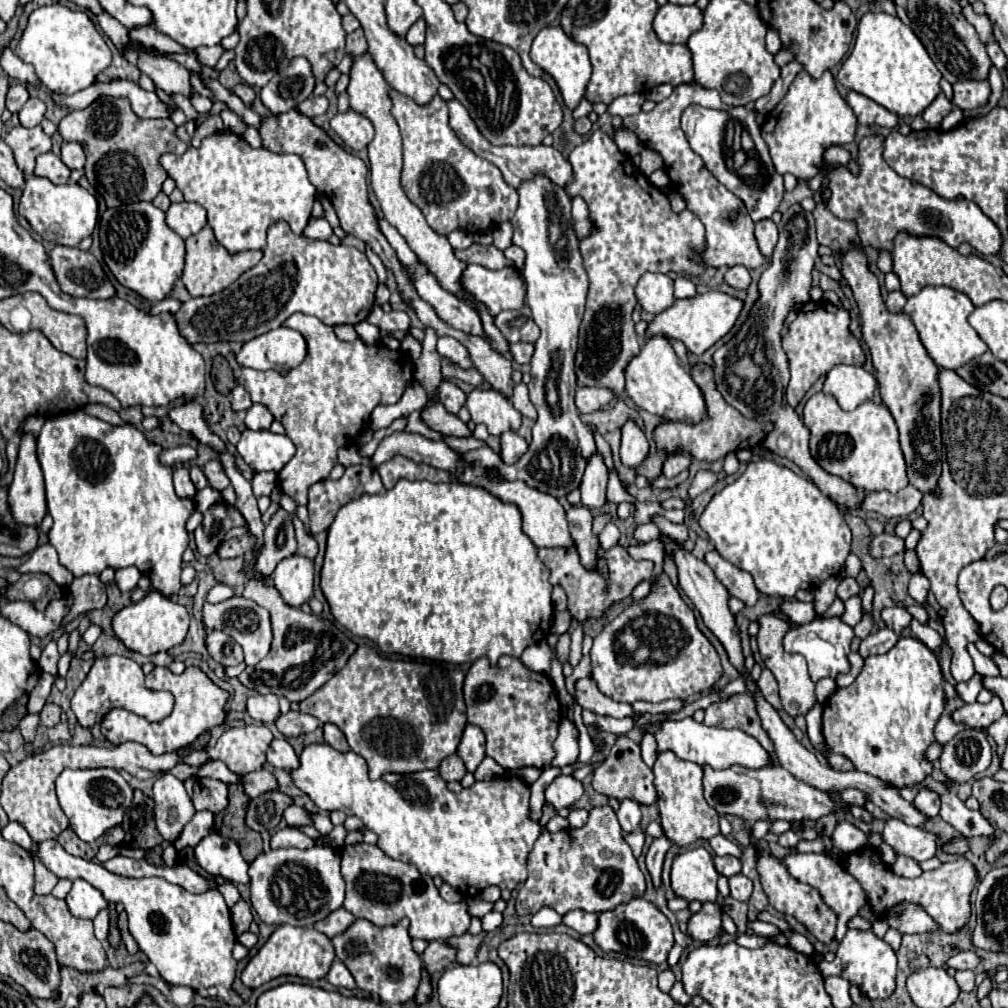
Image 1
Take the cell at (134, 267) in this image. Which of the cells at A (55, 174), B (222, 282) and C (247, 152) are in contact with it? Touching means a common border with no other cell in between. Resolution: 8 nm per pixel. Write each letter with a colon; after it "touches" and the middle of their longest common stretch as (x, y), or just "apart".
A: apart
B: touches (185, 259)
C: apart

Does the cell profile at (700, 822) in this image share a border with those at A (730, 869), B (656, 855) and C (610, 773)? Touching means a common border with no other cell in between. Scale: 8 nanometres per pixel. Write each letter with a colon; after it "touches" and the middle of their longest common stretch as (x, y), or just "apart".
A: apart
B: touches (667, 838)
C: touches (654, 785)

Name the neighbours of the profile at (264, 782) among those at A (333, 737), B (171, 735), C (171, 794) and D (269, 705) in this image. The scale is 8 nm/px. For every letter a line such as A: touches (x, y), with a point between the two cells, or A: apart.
A: apart
B: apart
C: apart
D: apart

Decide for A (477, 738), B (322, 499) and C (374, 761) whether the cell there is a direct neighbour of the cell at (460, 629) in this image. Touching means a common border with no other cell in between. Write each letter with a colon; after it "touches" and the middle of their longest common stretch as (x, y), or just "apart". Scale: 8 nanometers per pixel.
A: apart
B: touches (350, 501)
C: touches (422, 660)

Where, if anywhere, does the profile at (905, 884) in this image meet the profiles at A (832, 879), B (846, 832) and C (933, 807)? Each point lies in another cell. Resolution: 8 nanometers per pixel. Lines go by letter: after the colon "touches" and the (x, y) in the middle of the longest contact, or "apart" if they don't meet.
A: touches (855, 879)
B: touches (855, 851)
C: apart

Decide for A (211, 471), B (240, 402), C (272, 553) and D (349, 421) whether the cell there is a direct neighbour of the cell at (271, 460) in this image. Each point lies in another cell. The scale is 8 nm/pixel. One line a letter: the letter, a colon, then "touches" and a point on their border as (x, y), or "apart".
A: apart
B: apart
C: apart
D: touches (293, 454)

